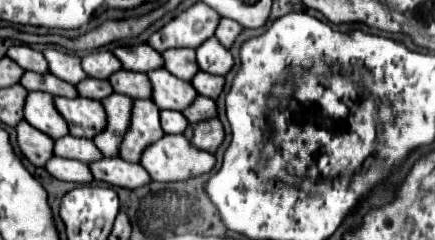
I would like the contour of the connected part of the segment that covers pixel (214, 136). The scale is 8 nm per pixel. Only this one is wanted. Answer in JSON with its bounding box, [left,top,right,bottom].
[193,118,225,154]

